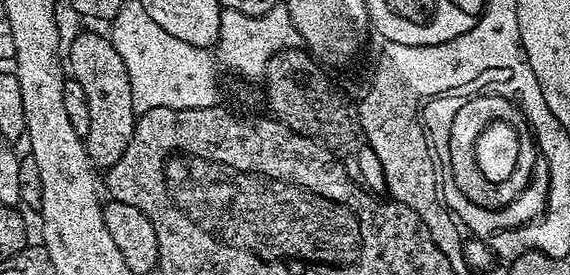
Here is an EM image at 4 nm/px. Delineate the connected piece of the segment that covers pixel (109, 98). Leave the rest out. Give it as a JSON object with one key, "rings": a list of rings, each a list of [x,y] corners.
{"rings":[[[106,33],[79,34],[71,42],[69,74],[79,81],[81,88],[85,88],[89,103],[89,132],[85,141],[91,165],[106,168],[117,164],[117,160],[125,156],[129,140],[133,140],[137,117],[133,108],[129,72],[125,72],[125,60],[121,60],[121,55],[117,53],[117,48],[113,48]]]}

